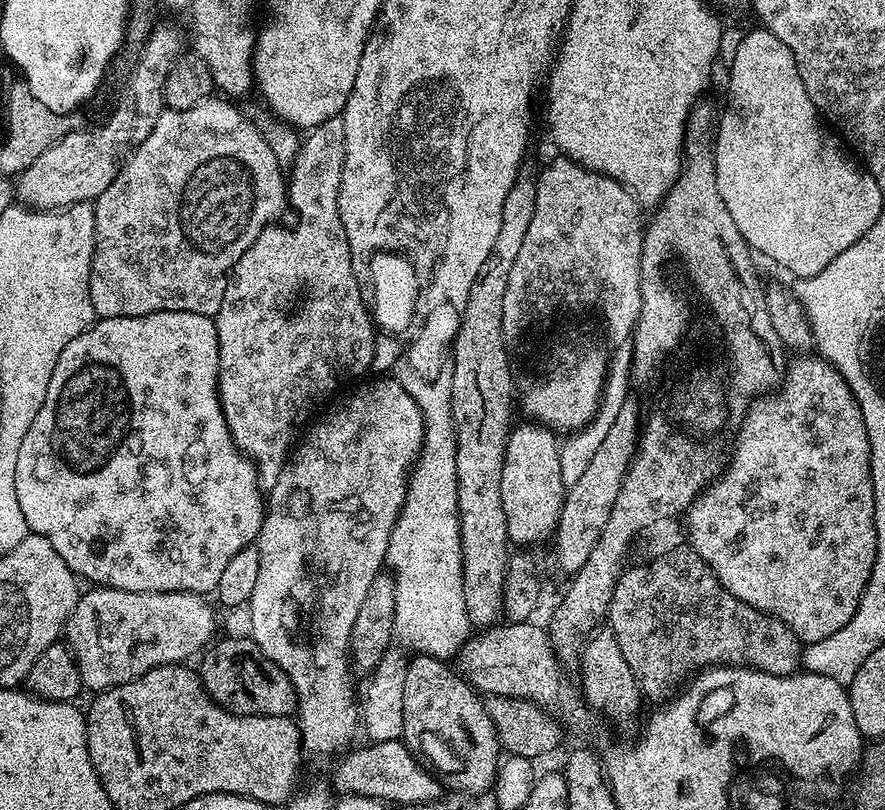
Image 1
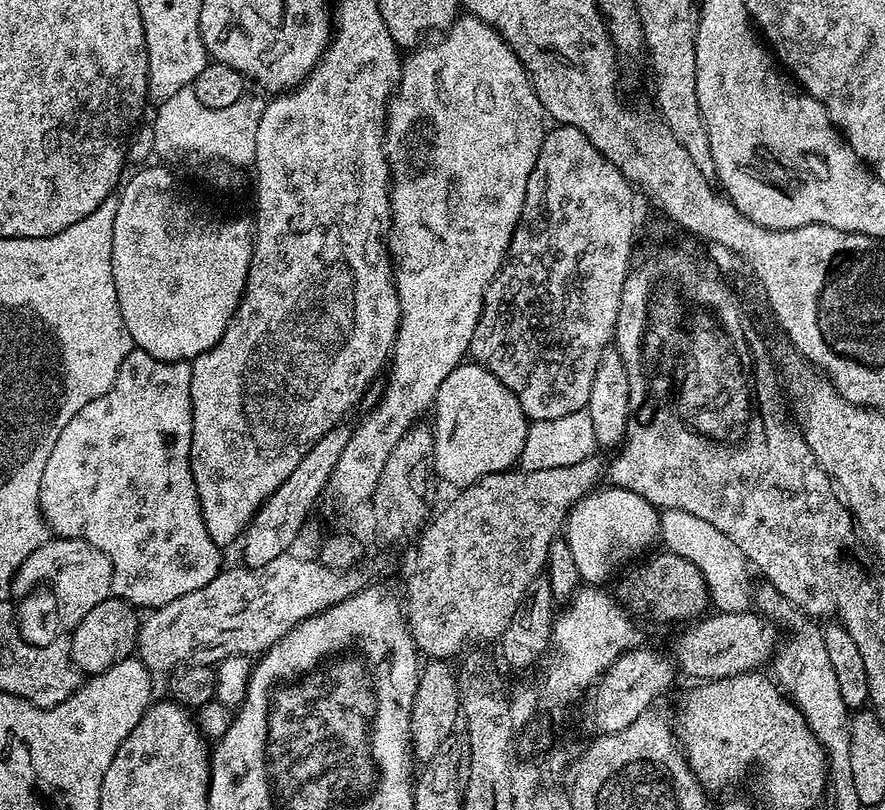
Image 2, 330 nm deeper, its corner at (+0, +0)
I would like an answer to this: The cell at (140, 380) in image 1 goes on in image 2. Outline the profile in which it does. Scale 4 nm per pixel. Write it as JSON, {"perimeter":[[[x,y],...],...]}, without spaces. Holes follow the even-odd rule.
{"perimeter":[[[133,350],[126,354],[122,366],[118,370],[118,378],[114,386],[106,394],[94,398],[94,402],[86,402],[70,422],[58,434],[58,442],[54,442],[54,450],[50,450],[50,458],[46,458],[46,470],[42,470],[42,486],[40,487],[40,513],[44,522],[57,537],[66,540],[85,540],[90,546],[102,550],[106,558],[110,558],[112,567],[112,596],[125,600],[140,610],[161,608],[174,598],[182,598],[182,594],[194,594],[194,590],[202,590],[222,570],[220,564],[221,545],[210,538],[206,530],[206,522],[202,518],[198,490],[194,484],[190,470],[190,442],[192,441],[192,399],[190,398],[191,363],[182,360],[159,360],[148,352]]]}

